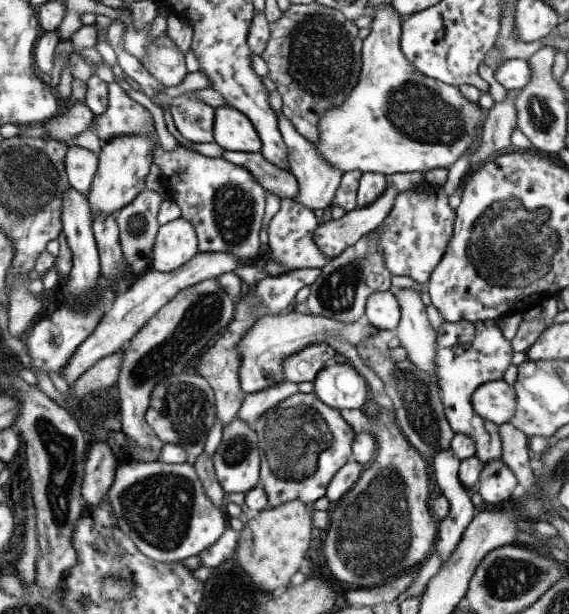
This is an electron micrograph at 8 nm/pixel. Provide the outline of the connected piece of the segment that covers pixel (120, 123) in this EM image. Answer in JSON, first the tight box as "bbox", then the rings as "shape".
{"bbox":[93,82,156,145],"shape":[[[116,82],[106,83],[106,92],[108,92],[106,110],[99,114],[93,114],[93,118],[96,119],[94,135],[98,137],[101,145],[110,141],[112,137],[118,137],[118,135],[124,135],[124,133],[126,135],[148,135],[148,133],[152,133],[156,137],[152,116],[150,116],[148,110],[128,97]]]}

